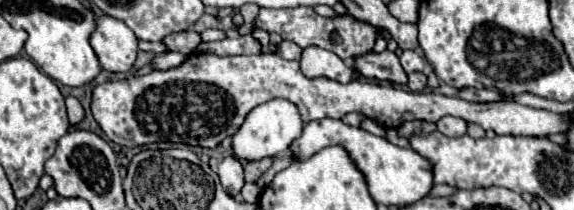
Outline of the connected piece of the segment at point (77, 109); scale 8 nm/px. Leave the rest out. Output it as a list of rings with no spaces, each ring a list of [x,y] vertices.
[[[67,97],[65,103],[67,103],[67,113],[69,113],[69,123],[71,123],[71,125],[81,123],[83,117],[85,117],[85,111],[83,111],[81,103],[79,103],[75,97]]]

